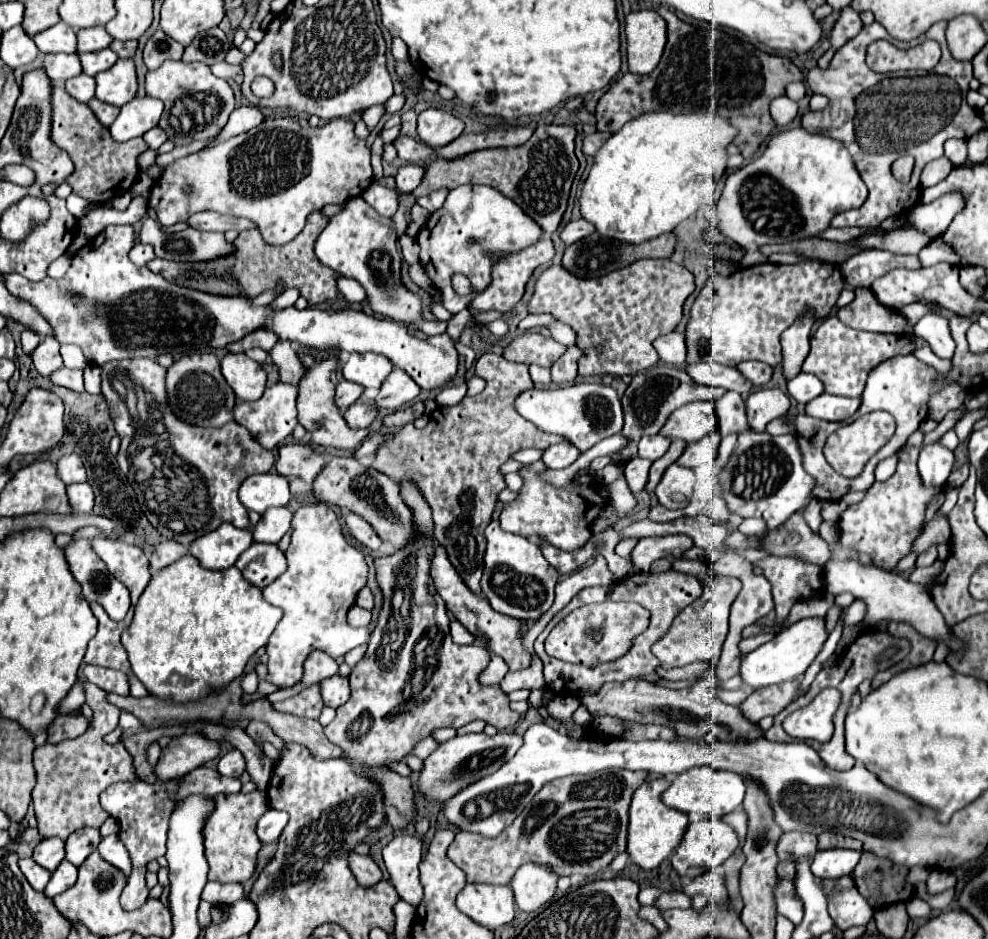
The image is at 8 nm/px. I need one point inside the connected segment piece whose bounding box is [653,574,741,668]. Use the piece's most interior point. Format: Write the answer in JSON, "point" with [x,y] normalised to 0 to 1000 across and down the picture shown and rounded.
{"point":[710,679]}

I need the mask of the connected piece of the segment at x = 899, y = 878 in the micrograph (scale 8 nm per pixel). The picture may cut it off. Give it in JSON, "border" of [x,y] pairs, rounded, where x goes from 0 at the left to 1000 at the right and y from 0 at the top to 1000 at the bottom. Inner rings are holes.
{"border":[[[873,907],[869,920],[863,927],[867,948],[888,969],[904,961],[916,961],[924,954],[924,944],[916,939],[916,922],[908,922],[898,914]]]}

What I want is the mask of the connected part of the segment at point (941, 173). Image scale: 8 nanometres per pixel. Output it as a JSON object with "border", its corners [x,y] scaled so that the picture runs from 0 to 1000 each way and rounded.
{"border":[[[959,166],[942,170],[932,183],[932,196],[934,198],[946,198],[950,192],[956,192],[963,181],[965,181],[965,175]]]}

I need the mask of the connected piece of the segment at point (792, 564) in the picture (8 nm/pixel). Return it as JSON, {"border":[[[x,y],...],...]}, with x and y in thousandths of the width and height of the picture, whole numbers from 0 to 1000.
{"border":[[[776,592],[762,603],[772,607],[772,613],[782,626],[784,639],[784,667],[790,667],[803,643],[825,637],[833,622],[833,605],[809,594]]]}

